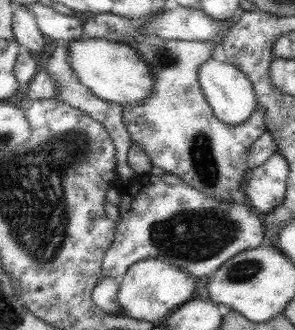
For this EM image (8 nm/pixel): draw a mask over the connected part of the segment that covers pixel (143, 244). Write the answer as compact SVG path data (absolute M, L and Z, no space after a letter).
M135 173L135 177L129 179L129 183L123 183L119 187L119 207L117 209L119 209L119 225L115 229L111 247L105 251L103 263L101 263L103 277L109 277L109 279L121 279L133 263L145 261L145 259L159 259L159 261L173 263L175 267L179 267L193 279L199 279L205 275L211 277L225 261L229 261L229 257L255 249L263 245L265 241L265 225L261 217L257 217L259 213L251 211L247 203L245 205L221 203L215 197L209 197L197 191L195 187L187 185L177 175L151 175L151 173L139 175Z

